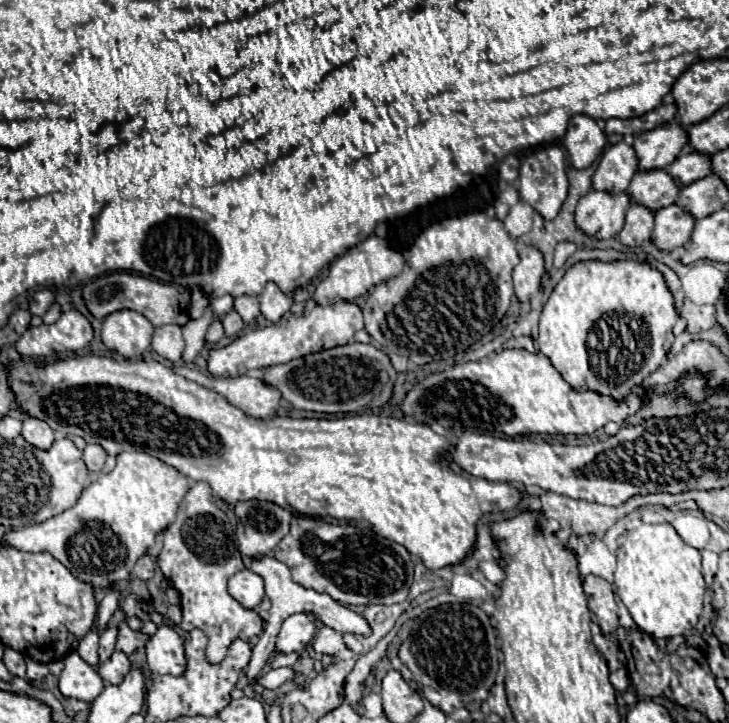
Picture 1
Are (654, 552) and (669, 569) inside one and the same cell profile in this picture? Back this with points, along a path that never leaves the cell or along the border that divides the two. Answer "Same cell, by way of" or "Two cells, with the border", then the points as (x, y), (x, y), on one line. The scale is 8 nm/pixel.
Same cell, by way of (663, 561)

